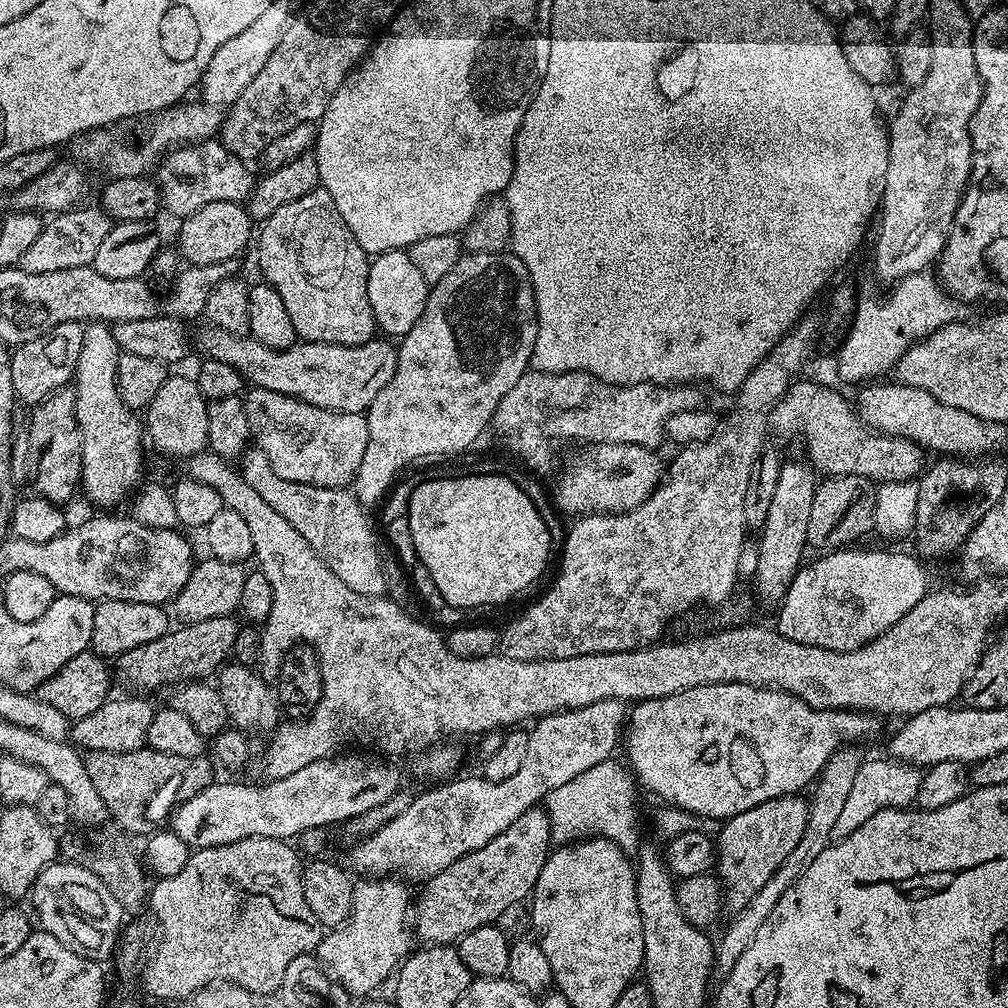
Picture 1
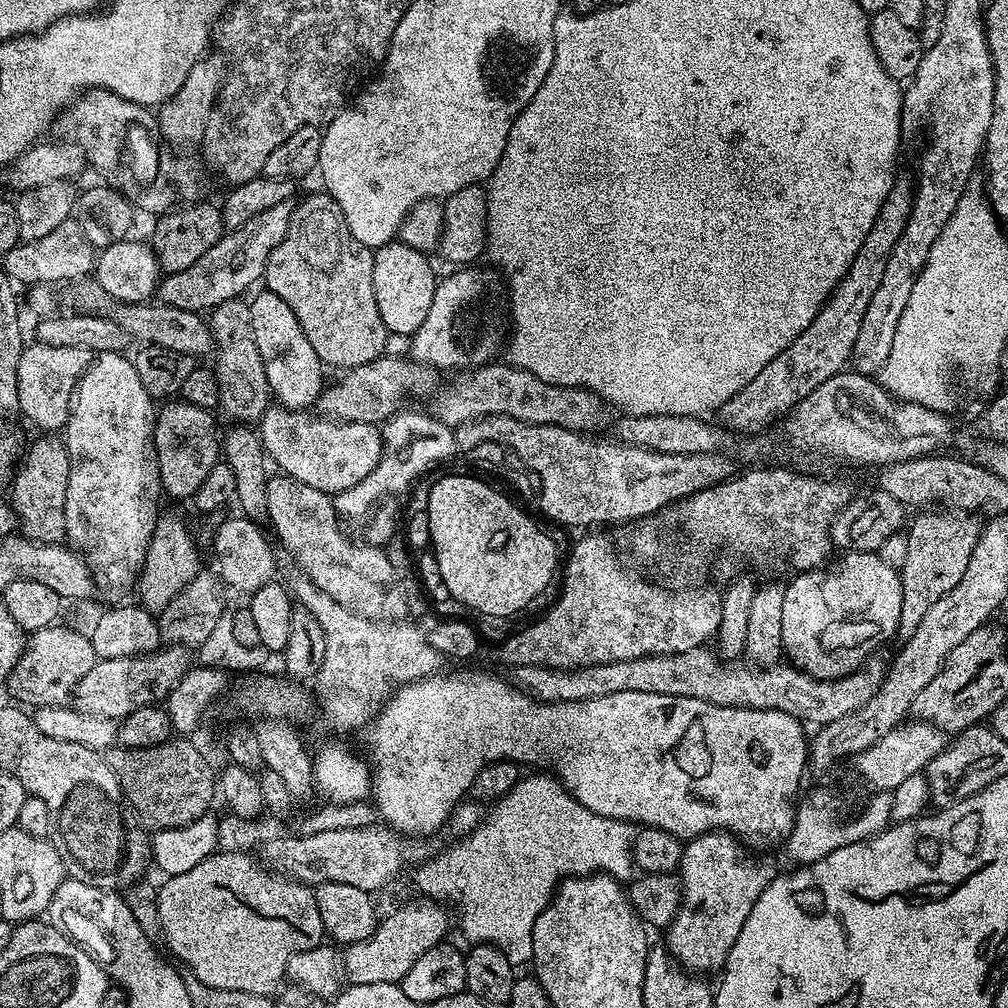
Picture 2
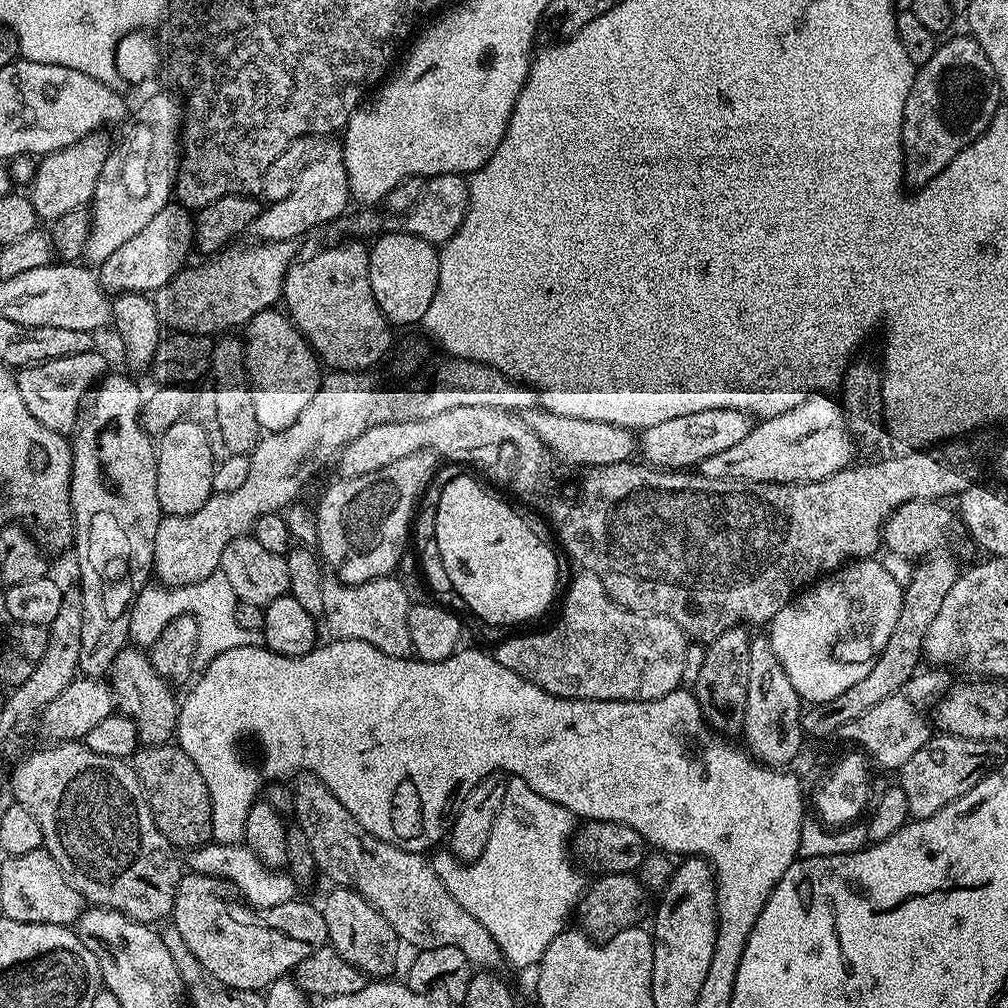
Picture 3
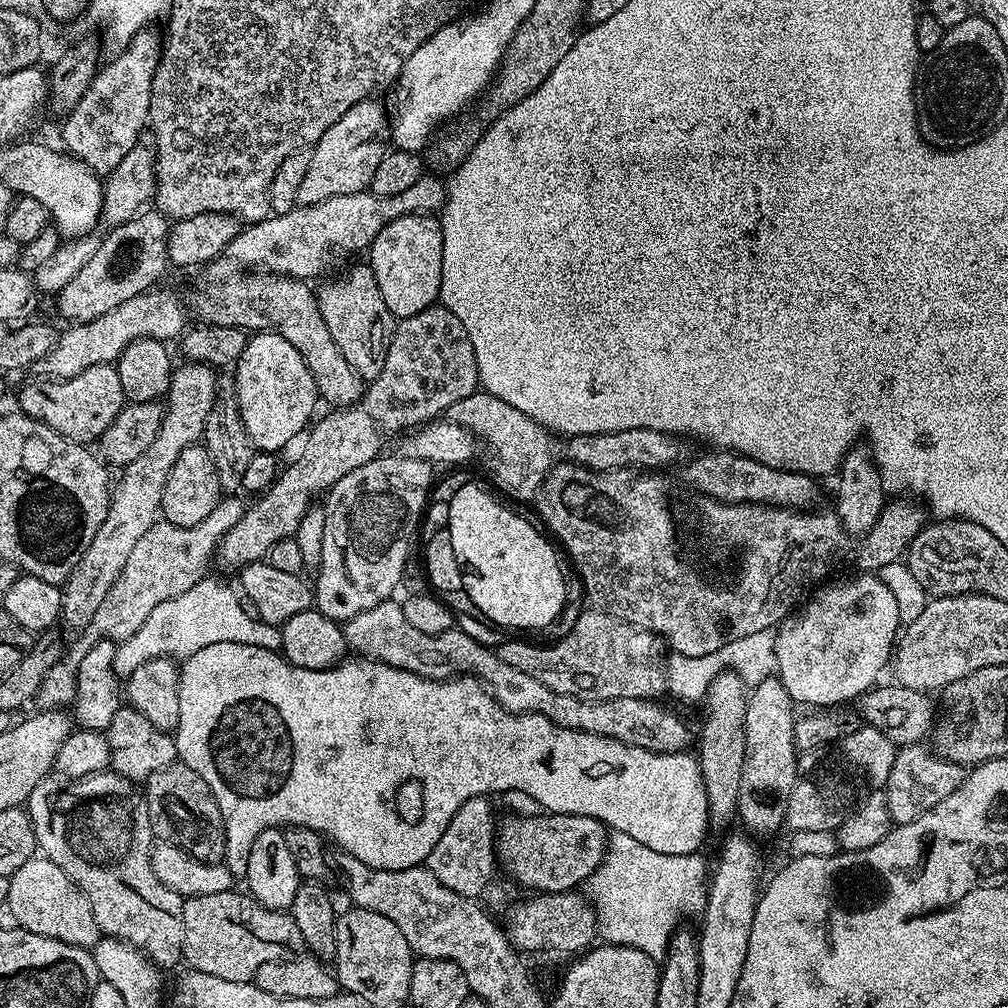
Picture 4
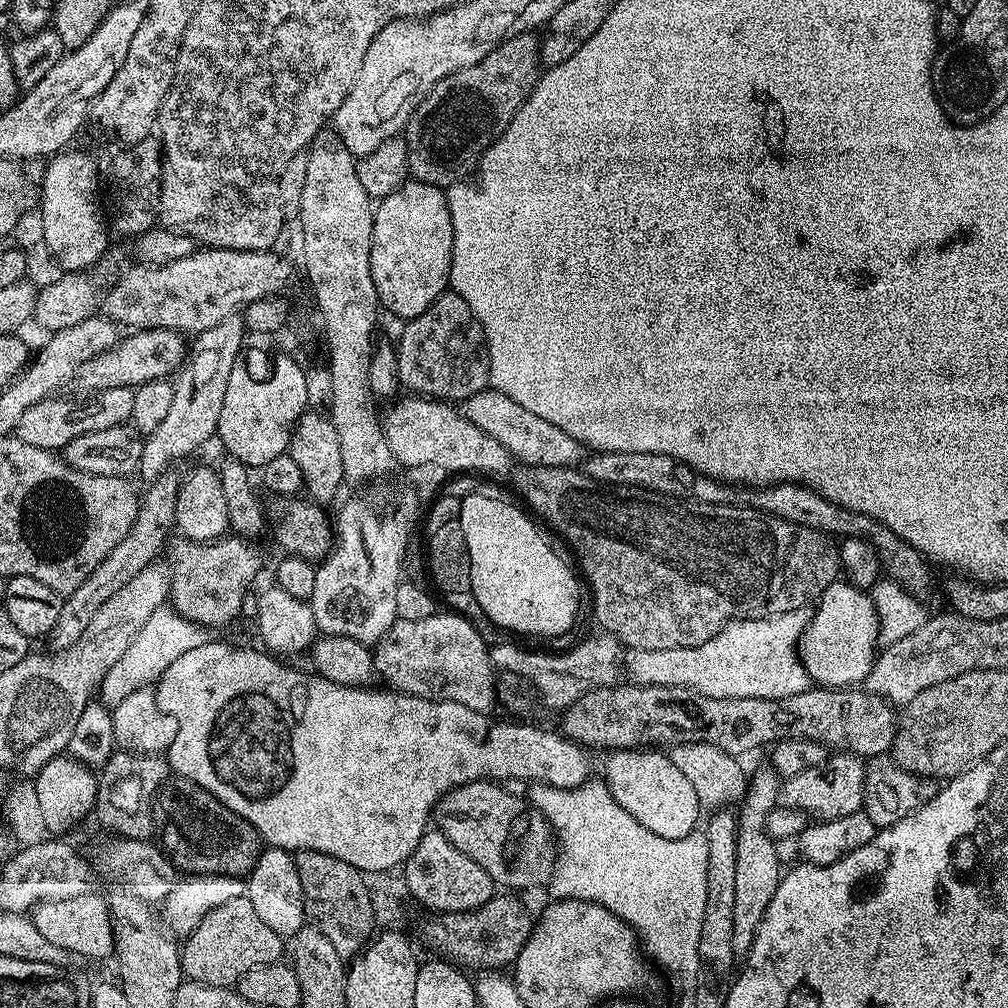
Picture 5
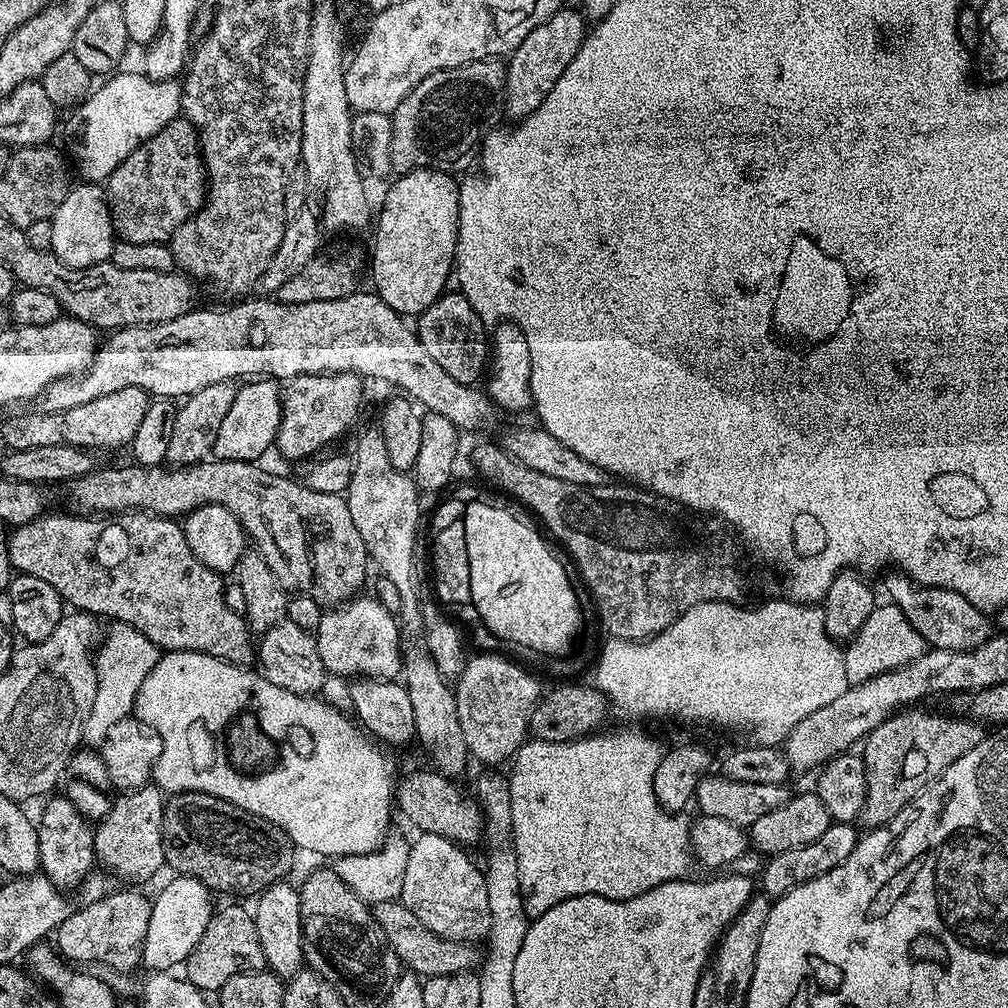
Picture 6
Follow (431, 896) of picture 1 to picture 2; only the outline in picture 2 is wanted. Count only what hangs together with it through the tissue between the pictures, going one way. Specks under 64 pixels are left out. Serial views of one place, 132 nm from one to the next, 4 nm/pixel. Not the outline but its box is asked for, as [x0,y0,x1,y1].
[342,898,448,984]

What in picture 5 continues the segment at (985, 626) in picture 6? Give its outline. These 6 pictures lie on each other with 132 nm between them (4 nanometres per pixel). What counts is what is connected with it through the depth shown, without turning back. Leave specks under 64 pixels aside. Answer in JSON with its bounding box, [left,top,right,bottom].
[735,482,933,598]

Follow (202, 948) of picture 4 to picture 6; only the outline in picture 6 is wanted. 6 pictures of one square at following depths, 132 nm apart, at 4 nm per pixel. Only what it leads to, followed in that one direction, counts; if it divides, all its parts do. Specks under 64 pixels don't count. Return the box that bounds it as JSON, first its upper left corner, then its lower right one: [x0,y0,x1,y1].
[186,904,265,994]

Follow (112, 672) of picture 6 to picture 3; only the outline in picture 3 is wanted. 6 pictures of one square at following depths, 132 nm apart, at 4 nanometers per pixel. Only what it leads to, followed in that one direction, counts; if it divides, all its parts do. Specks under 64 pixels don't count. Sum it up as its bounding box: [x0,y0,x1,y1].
[128,574,261,670]

